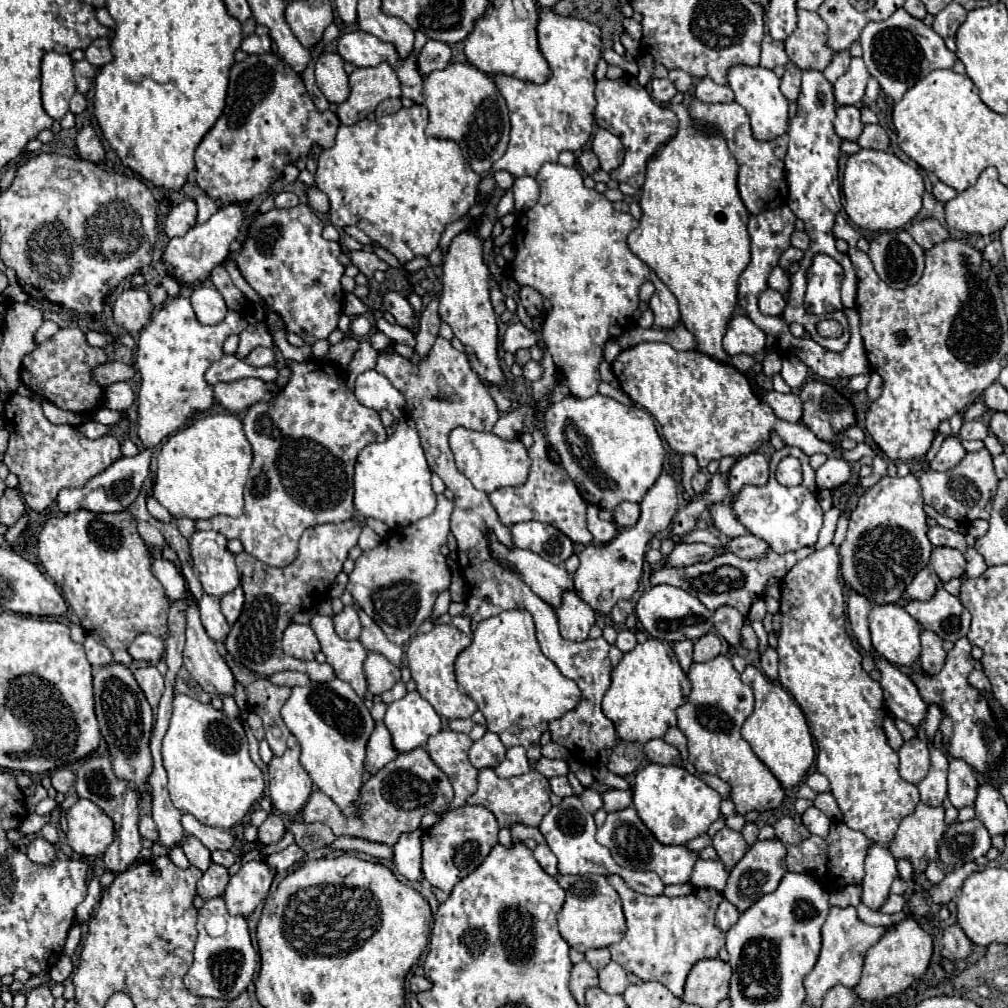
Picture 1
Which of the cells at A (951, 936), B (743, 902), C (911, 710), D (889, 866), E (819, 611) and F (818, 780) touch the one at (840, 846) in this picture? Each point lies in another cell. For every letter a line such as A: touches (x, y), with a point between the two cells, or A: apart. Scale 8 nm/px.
A: apart
B: touches (784, 858)
C: apart
D: touches (864, 862)
E: touches (857, 830)
F: apart

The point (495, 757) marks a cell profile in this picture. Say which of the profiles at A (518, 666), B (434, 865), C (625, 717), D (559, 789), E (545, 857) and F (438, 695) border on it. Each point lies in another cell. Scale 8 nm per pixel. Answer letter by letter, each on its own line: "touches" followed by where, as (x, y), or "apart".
A: touches (499, 738)
B: apart
C: apart
D: apart
E: apart
F: apart

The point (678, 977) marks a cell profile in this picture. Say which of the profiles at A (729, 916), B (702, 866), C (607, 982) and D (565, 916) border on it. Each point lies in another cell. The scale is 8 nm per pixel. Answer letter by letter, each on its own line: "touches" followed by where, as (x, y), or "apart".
A: touches (714, 918)
B: touches (708, 888)
C: touches (620, 965)
D: touches (622, 911)

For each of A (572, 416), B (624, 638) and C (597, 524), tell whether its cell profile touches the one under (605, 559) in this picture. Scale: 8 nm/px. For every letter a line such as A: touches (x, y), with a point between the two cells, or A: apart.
A: touches (650, 486)
B: apart
C: touches (609, 541)

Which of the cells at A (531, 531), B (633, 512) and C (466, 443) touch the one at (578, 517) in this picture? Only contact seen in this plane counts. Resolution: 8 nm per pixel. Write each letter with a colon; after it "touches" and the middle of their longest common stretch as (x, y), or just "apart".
A: touches (546, 524)
B: apart
C: touches (520, 484)

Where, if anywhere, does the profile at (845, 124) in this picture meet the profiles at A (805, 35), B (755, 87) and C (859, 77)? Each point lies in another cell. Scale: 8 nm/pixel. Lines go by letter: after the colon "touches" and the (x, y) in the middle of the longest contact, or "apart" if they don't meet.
A: apart
B: apart
C: touches (849, 104)

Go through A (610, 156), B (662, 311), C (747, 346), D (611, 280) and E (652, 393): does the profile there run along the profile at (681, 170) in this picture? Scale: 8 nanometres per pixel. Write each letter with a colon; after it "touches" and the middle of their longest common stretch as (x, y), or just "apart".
A: apart
B: touches (670, 291)
C: touches (724, 334)
D: touches (633, 253)
E: touches (711, 357)

